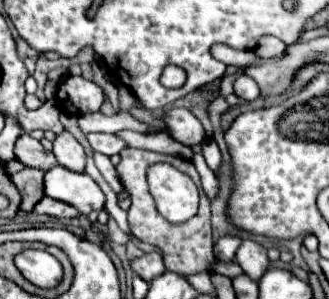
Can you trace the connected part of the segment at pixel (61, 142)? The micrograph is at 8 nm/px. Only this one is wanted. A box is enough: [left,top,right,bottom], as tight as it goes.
[54,131,86,173]

